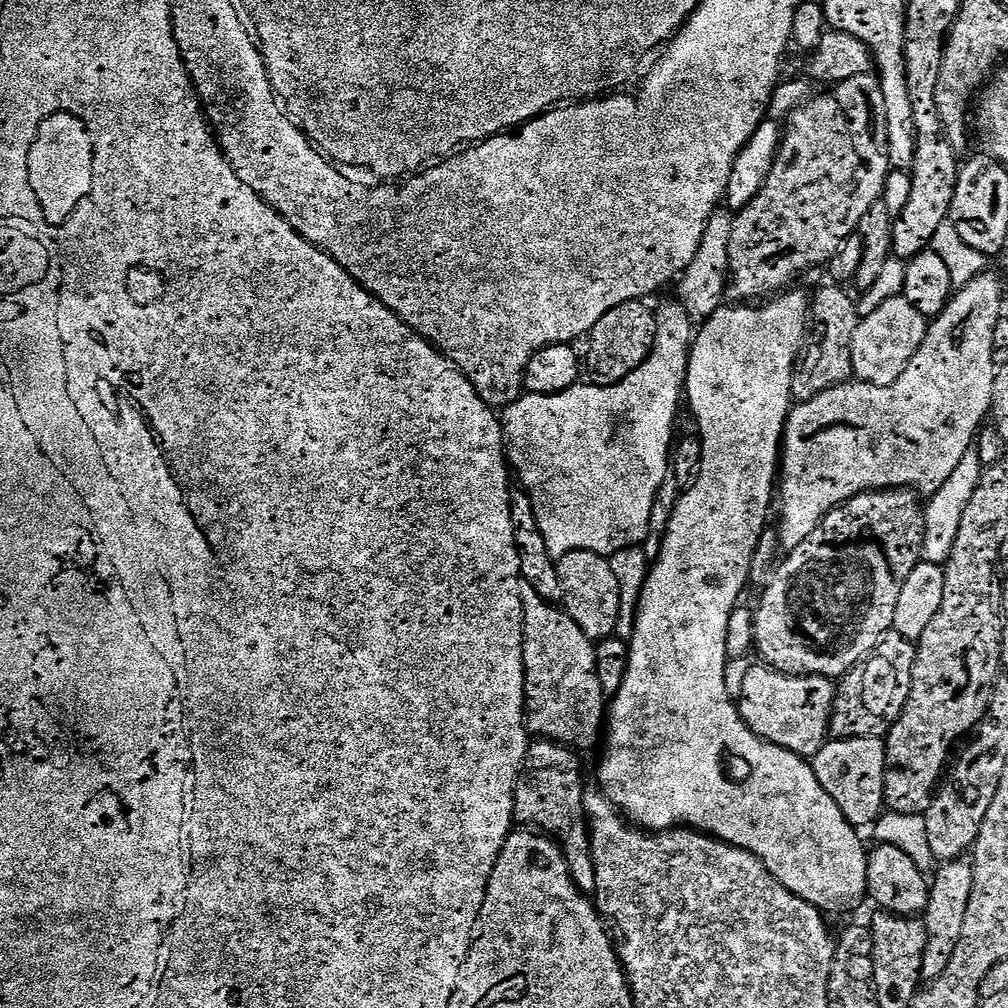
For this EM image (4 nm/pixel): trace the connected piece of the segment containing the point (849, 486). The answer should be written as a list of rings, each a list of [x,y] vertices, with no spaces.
[[[989,274],[975,276],[969,284],[963,285],[960,292],[951,297],[941,310],[940,315],[935,317],[929,323],[928,333],[922,342],[922,346],[914,354],[914,358],[902,370],[902,374],[890,386],[874,386],[863,382],[845,382],[835,384],[828,388],[822,394],[801,399],[800,405],[788,413],[788,419],[782,425],[782,455],[778,460],[778,508],[780,504],[780,528],[778,527],[778,544],[781,549],[791,550],[797,548],[804,539],[806,539],[815,528],[820,525],[822,518],[830,514],[838,506],[842,506],[850,498],[860,496],[864,492],[886,492],[889,490],[915,490],[921,497],[932,497],[943,483],[946,482],[954,468],[962,461],[962,456],[973,447],[972,439],[976,436],[976,431],[980,428],[980,423],[985,423],[992,407],[992,383],[997,365],[992,364],[994,349],[991,338],[994,335],[994,326],[1002,316],[1000,311],[1000,284]]]

